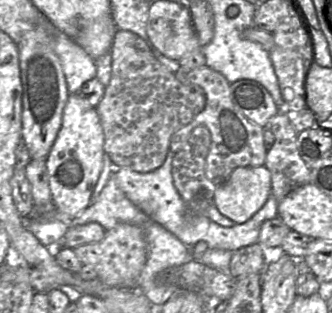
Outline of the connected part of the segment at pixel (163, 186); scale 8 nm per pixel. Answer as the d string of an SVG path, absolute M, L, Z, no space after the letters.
M169 150L164 163L156 170L141 173L123 167L115 167L115 179L118 187L131 202L141 209L151 219L175 235L187 247L193 247L204 241L209 248L235 251L239 248L259 242L261 225L278 216L278 202L270 194L264 206L251 219L243 224L224 227L209 219L205 215L196 215L189 211L178 191L172 177L172 161L174 153Z

